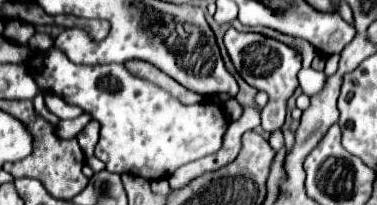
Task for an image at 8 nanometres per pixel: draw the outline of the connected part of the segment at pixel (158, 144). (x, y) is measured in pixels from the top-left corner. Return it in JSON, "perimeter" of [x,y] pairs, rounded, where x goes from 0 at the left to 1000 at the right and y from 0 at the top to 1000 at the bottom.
{"perimeter":[[[130,229],[125,249],[88,249],[66,337],[114,444],[141,444],[167,493],[210,512],[268,600],[252,766],[300,844],[347,844],[395,883],[448,863],[480,805],[570,746],[607,610],[586,512],[554,493],[485,512],[427,424],[347,366],[316,307],[225,327],[188,307],[151,229]]]}

